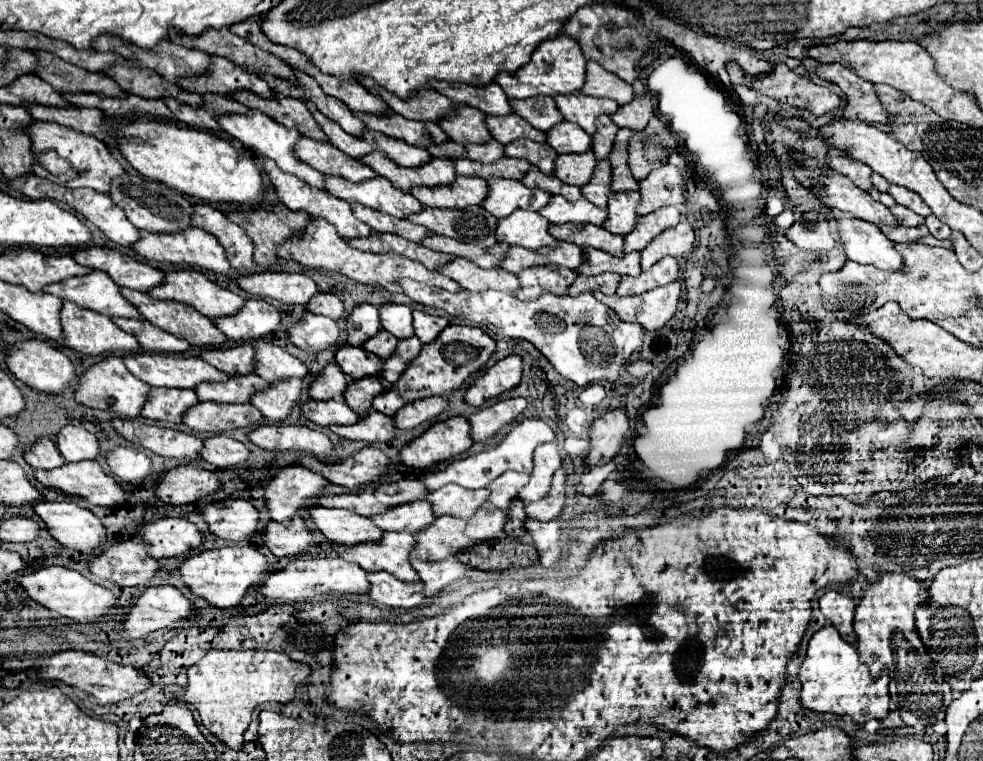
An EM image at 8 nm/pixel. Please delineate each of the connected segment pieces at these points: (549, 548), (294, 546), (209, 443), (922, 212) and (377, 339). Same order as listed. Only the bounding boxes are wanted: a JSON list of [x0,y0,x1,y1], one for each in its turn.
[[525,518,563,566],[261,522,315,556],[201,434,249,468],[887,184,931,218],[363,330,397,360]]

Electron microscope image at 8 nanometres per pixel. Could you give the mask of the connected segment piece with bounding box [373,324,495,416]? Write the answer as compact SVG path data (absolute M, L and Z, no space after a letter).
M449 324L445 332L441 332L433 342L421 346L421 352L409 362L401 378L387 392L375 396L373 408L377 408L387 416L393 416L399 408L403 408L413 400L449 394L451 390L457 390L475 370L479 370L493 352L495 352L495 340L489 338L481 328Z

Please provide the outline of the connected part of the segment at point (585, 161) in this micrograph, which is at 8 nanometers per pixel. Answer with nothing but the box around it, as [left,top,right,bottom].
[555,150,597,186]

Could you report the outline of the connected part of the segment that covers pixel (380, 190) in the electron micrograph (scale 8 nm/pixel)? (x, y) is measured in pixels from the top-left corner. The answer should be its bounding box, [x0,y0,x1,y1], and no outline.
[325,176,423,218]

